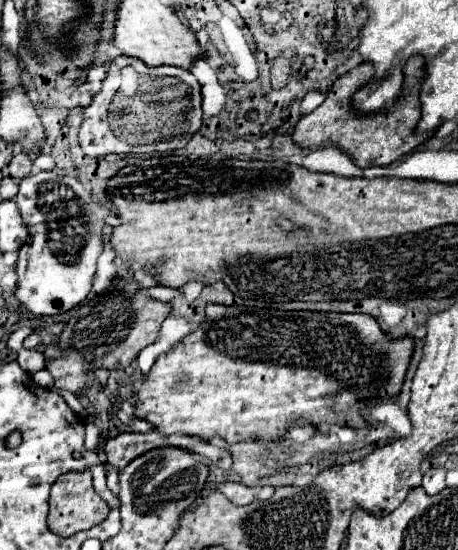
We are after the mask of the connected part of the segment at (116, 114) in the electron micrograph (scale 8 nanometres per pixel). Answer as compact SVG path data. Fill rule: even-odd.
M120 56L110 66L100 94L84 108L80 146L88 156L168 152L200 130L202 96L192 72L176 66L148 68L130 56Z

